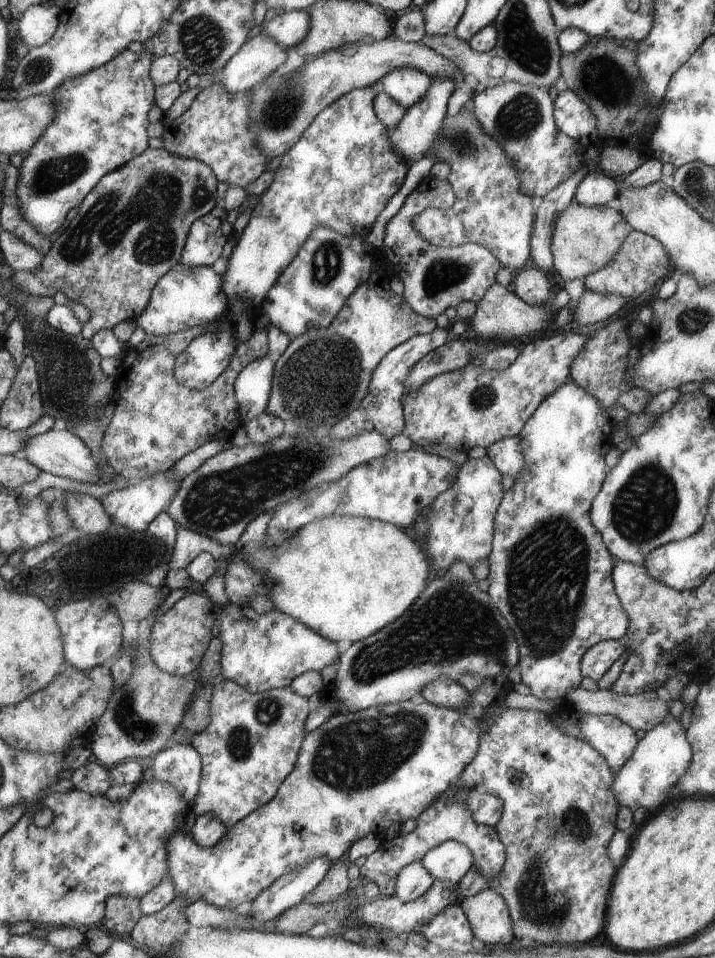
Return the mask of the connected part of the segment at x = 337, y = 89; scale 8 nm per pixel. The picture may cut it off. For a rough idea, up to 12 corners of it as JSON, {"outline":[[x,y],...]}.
{"outline":[[386,37],[306,56],[251,90],[268,160],[354,89],[394,69],[467,81],[422,43]]}

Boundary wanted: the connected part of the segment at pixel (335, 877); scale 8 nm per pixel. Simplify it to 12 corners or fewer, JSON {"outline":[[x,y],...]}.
{"outline":[[344,860],[304,897],[311,905],[343,898],[350,886]]}

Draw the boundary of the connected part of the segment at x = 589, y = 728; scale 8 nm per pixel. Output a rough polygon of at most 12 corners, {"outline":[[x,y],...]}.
{"outline":[[564,702],[550,718],[587,740],[614,772],[634,756],[636,732],[612,715]]}

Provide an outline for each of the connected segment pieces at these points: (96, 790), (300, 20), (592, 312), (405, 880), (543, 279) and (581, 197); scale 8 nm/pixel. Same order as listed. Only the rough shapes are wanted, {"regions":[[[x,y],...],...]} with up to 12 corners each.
{"regions":[[[91,758],[72,771],[76,789],[105,795],[111,784],[107,767]],[[286,11],[262,22],[261,33],[286,48],[311,29],[306,11]],[[584,291],[573,320],[594,324],[614,316],[624,297]],[[421,861],[398,874],[395,894],[404,902],[422,897],[435,878]],[[524,268],[514,290],[537,307],[551,298],[552,282],[542,269]],[[589,169],[575,192],[587,207],[616,202],[620,182]]]}

